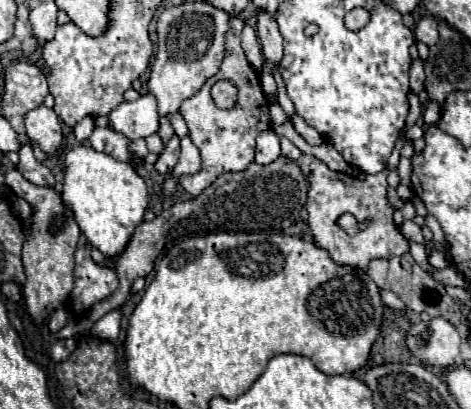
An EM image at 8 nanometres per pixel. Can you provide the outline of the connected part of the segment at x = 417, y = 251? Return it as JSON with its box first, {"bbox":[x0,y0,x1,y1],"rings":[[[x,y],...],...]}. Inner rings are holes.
{"bbox":[408,241,428,269],"rings":[[[408,241],[408,245],[410,245],[410,255],[414,257],[414,261],[416,261],[416,263],[420,263],[420,265],[426,269],[426,267],[428,267],[428,255],[426,255],[424,245],[414,243],[414,241]]]}

